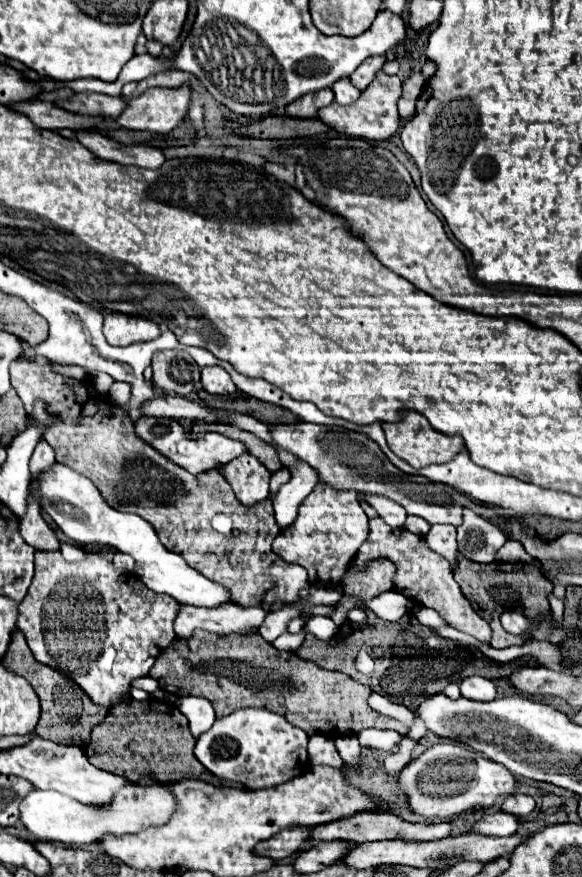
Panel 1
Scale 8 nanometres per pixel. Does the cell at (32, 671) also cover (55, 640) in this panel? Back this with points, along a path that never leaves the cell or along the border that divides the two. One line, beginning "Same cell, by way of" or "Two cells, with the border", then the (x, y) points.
Two cells, with the border (17, 629), (22, 631), (27, 645), (38, 662), (50, 666), (50, 668), (55, 668), (70, 680), (73, 680), (73, 683), (78, 684), (85, 693)

